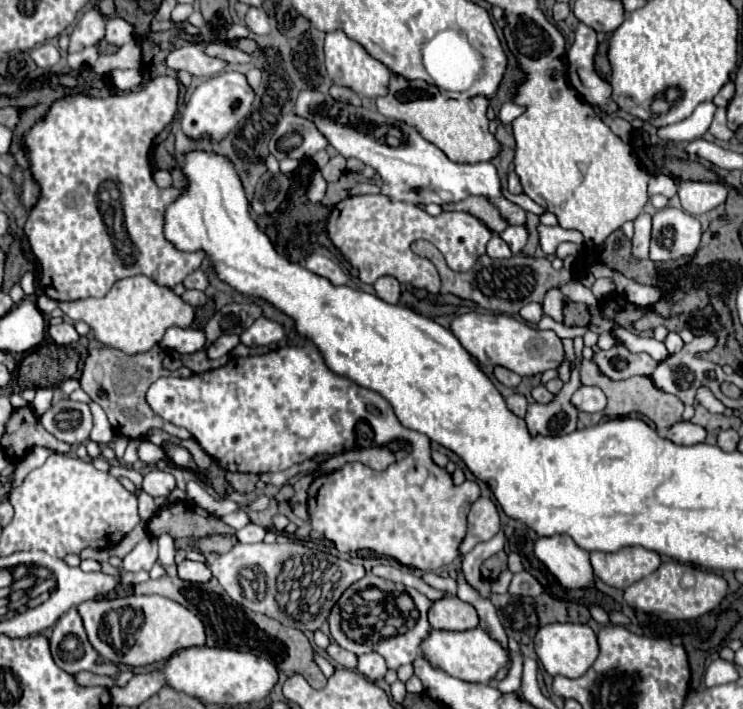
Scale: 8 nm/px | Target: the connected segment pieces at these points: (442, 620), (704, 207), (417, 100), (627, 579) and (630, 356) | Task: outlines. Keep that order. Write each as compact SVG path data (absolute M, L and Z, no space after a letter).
M443 597L433 603L429 611L429 623L433 629L467 631L479 627L479 615L475 607L461 601L459 597Z
M680 181L678 197L681 207L691 215L703 215L725 203L727 187L723 183L705 181Z
M391 75L389 83L389 95L383 99L377 99L377 109L381 115L405 121L407 125L413 125L427 141L435 143L451 161L455 163L483 163L491 161L501 153L501 143L493 133L489 133L489 119L485 115L487 111L487 99L447 99L437 87L429 87L423 81L407 83L405 79L399 79L399 75Z
M625 547L617 553L591 553L591 565L603 583L627 589L643 575L653 573L661 565L661 557L659 553L643 547Z
M617 343L609 351L597 351L593 361L601 375L613 381L629 379L633 375L651 375L657 367L657 361L653 361L647 353L631 353L623 343Z

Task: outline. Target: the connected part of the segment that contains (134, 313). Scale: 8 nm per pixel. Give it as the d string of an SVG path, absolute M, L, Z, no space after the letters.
M135 275L117 281L105 297L87 297L69 303L59 303L63 313L73 321L85 321L93 329L97 341L123 353L143 353L159 343L167 327L189 327L195 317L195 309L185 303L173 289L157 285L145 275Z

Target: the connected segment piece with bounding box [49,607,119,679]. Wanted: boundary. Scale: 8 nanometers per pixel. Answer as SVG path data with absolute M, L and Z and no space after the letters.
M75 607L57 621L49 643L55 663L71 675L79 671L91 671L113 679L119 675L119 667L115 663L97 663L99 653L89 643L83 621Z

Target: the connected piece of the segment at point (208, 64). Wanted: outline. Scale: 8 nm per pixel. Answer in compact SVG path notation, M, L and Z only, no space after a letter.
M185 45L175 49L167 57L167 67L175 71L187 71L193 77L213 77L217 75L227 63L205 55L197 45Z

